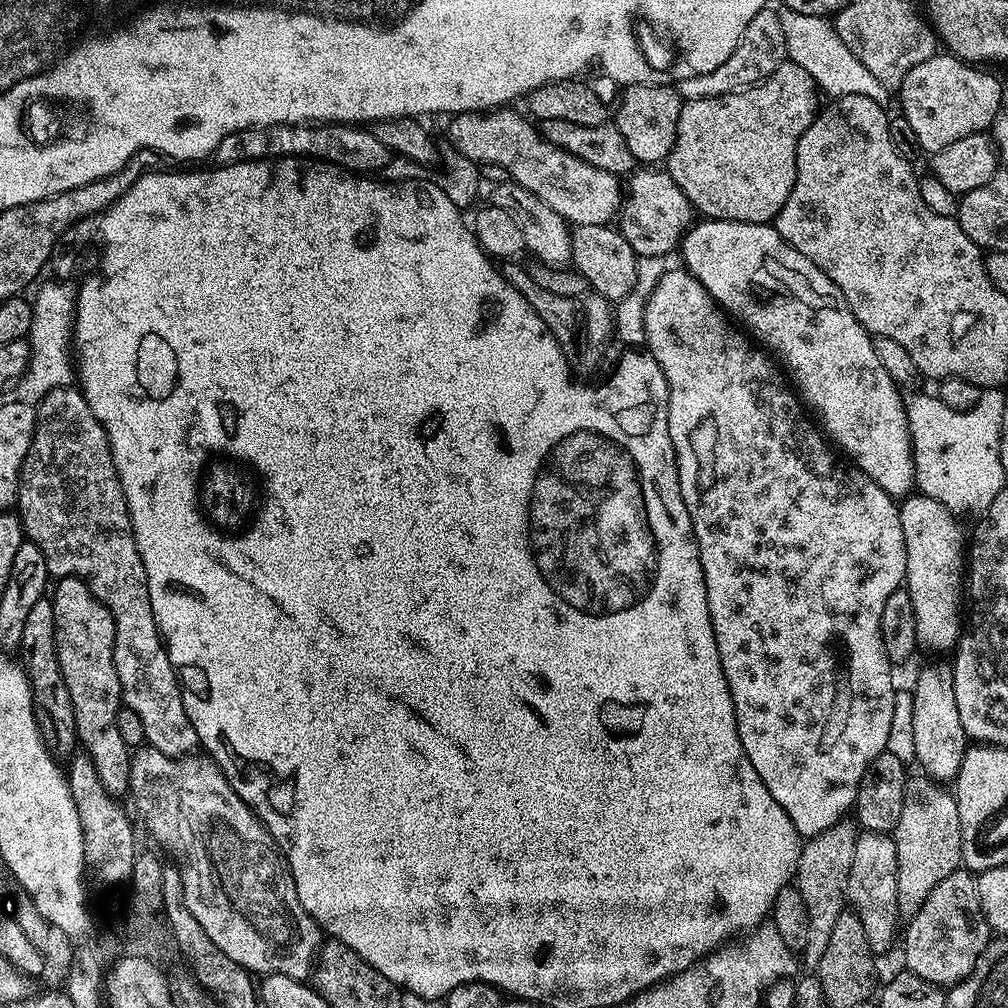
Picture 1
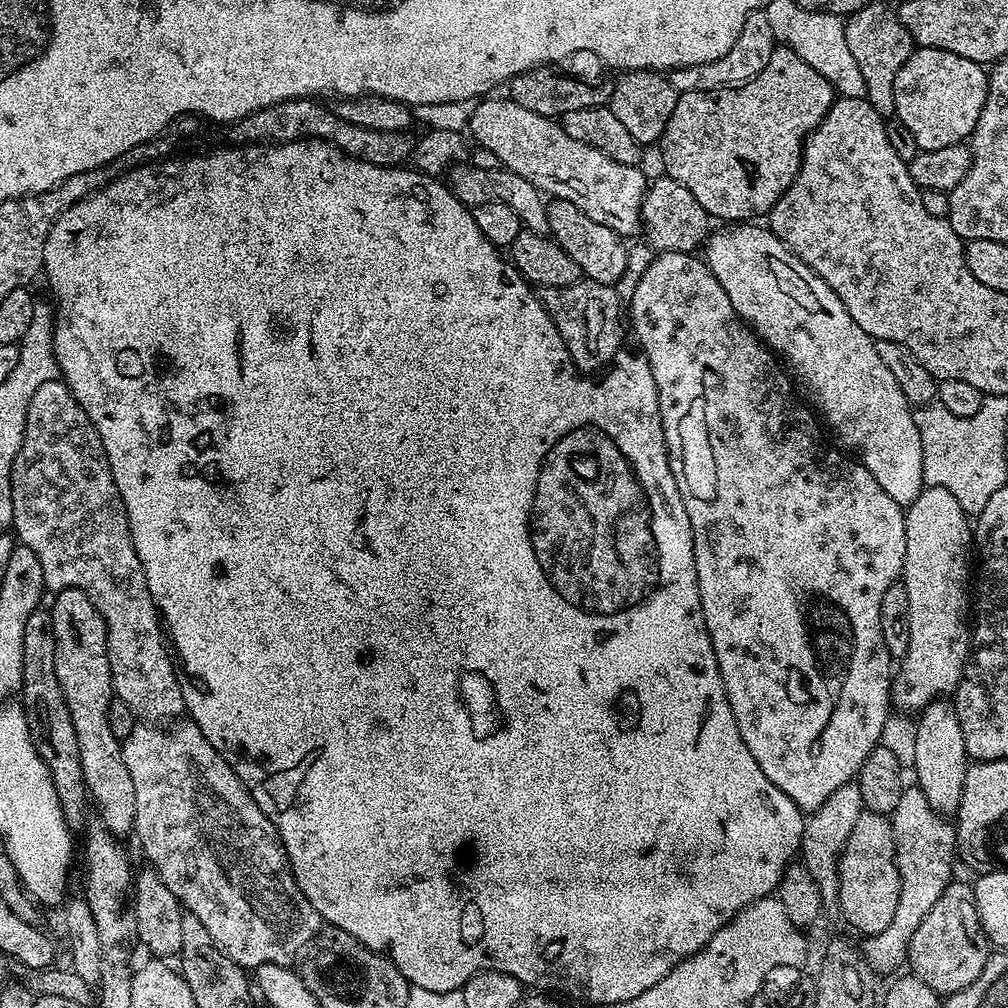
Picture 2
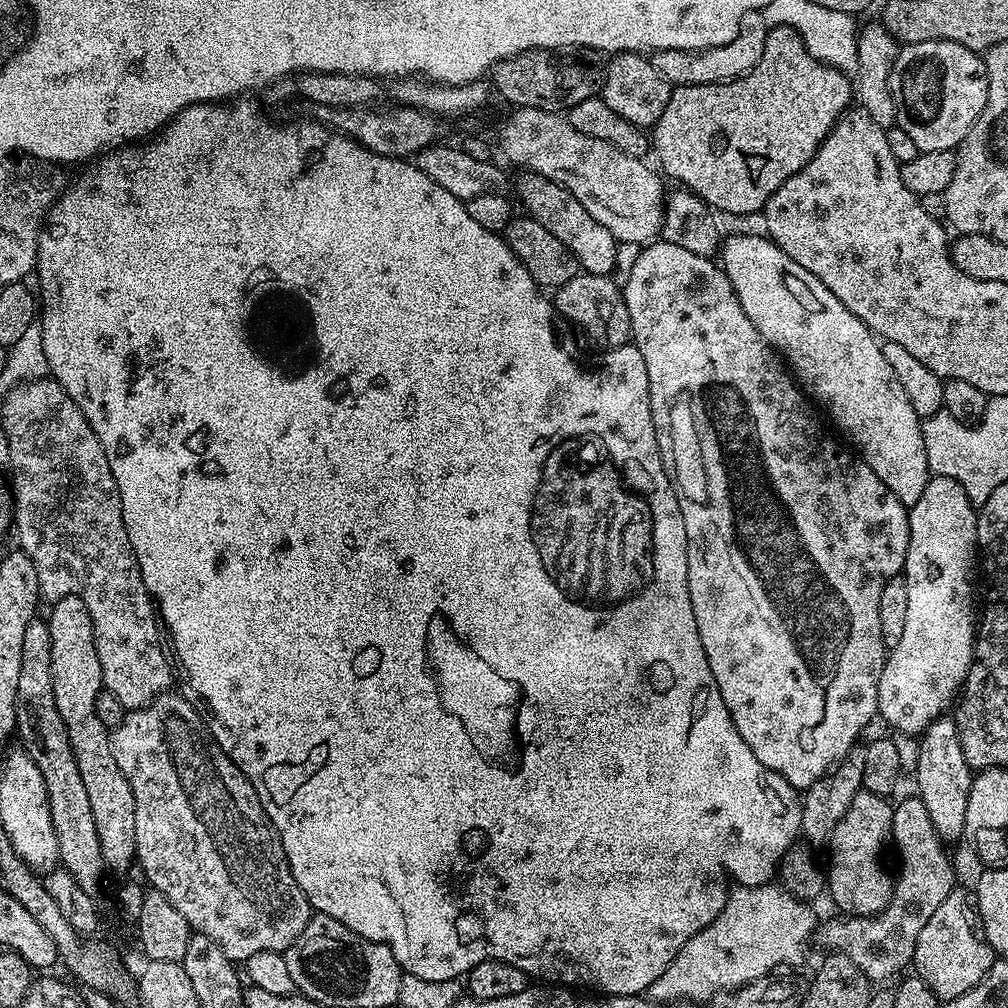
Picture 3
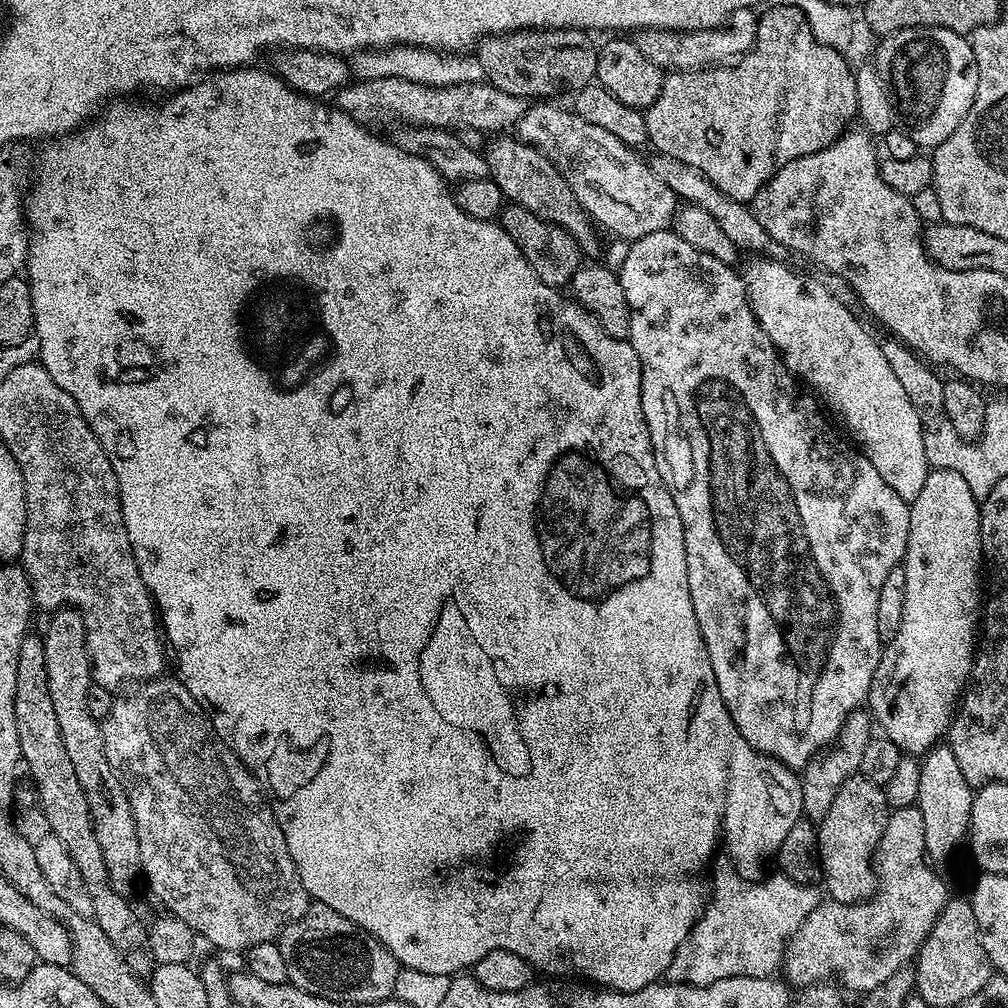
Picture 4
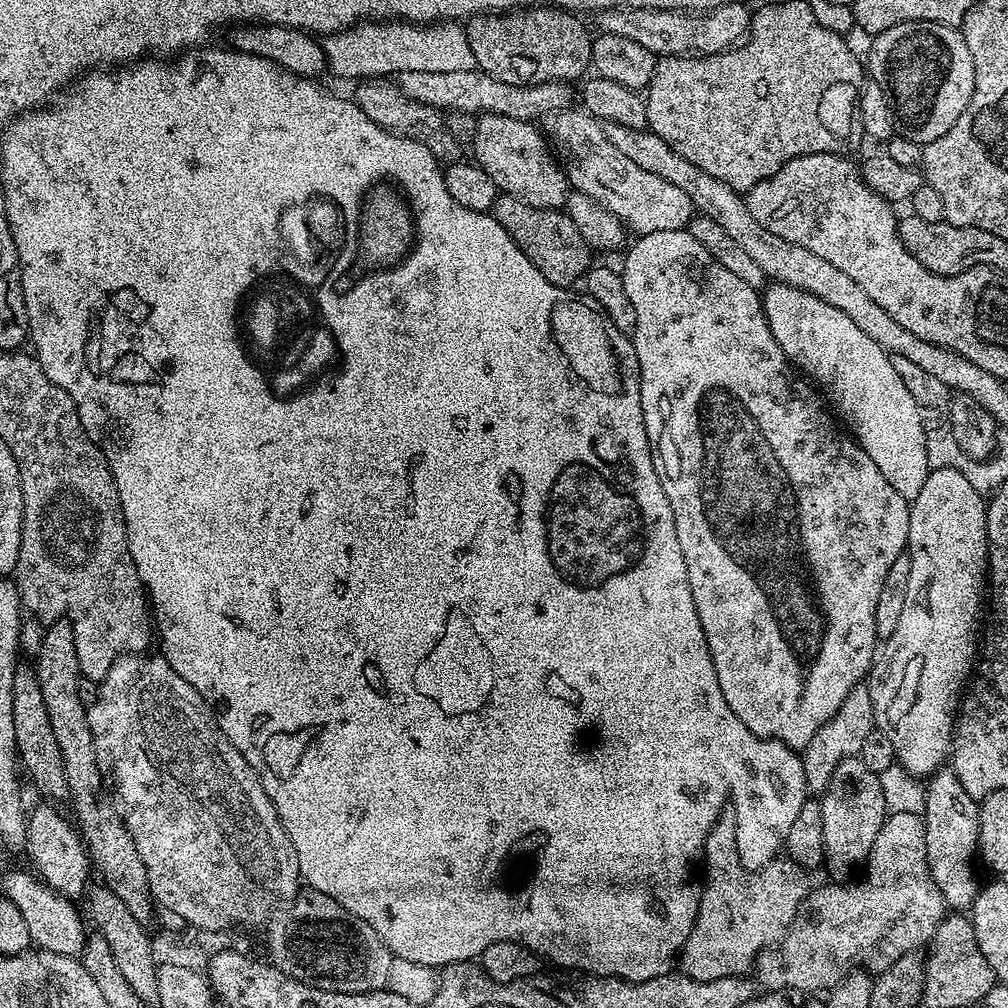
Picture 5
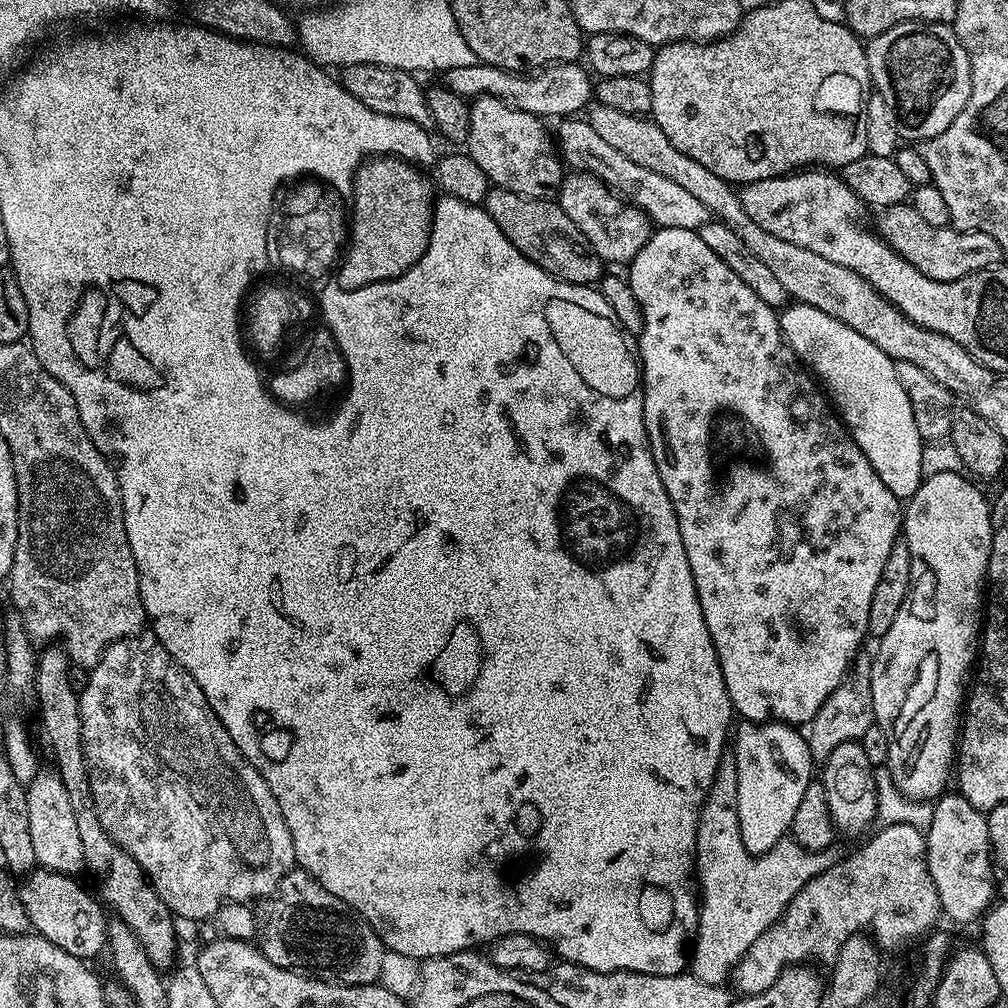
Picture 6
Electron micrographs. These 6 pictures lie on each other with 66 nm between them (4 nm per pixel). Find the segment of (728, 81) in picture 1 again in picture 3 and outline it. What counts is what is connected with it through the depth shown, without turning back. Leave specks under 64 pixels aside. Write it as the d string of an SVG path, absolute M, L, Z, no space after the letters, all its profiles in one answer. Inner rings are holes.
M761 11L746 14L736 37L724 46L706 48L702 52L657 52L651 57L654 70L673 86L682 84L723 84L726 80L737 79L749 72L762 58L766 46L769 26L763 21Z

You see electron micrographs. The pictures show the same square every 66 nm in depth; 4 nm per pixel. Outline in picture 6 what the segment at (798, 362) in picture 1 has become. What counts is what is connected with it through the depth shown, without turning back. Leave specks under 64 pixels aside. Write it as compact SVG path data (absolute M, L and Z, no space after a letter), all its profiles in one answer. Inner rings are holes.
M789 303L779 313L779 318L784 341L801 365L822 385L831 407L843 420L844 427L848 429L862 454L866 454L870 466L874 466L874 474L878 474L878 478L886 482L890 494L897 496L901 502L908 501L924 479L922 450L926 442L918 434L914 410L910 410L910 398L906 398L906 390L902 390L902 382L898 382L896 361L882 354L882 350L878 350L878 346L874 346L870 338L862 338L858 330L850 330L846 322L838 322L838 318L830 318L830 314L822 314L822 310L814 310L814 306L809 304Z

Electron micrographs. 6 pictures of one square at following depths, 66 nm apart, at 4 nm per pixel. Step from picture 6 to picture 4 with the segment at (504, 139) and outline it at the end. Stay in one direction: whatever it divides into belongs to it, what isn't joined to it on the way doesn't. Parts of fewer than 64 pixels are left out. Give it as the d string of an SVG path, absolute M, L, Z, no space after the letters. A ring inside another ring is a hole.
M496 138L493 144L491 141L487 145L486 159L491 179L502 190L505 201L522 206L538 214L538 218L566 230L578 242L581 253L599 253L602 244L596 241L597 229L588 213L576 203L576 195L570 190L566 178L562 178L562 174L533 144L525 144L519 138L504 139L508 138Z

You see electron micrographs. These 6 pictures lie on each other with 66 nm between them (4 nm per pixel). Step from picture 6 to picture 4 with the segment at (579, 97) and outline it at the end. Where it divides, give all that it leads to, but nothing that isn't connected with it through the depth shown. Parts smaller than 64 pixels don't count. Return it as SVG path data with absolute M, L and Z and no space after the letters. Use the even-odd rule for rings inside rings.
M382 78L381 80L365 80L364 92L355 92L351 86L339 93L339 107L353 116L360 124L376 126L379 120L405 120L411 126L422 128L447 128L459 130L473 128L485 134L504 134L515 129L522 118L526 107L525 97L506 94L506 90L498 90L494 85L481 82L478 84L451 84L445 88L429 88L427 84L399 80L398 78Z

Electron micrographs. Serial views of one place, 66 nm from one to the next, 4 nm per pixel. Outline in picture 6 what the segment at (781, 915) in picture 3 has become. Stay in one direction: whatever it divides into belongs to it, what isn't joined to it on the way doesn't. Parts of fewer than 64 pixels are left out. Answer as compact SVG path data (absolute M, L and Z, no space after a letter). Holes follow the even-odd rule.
M725 758L721 760L708 797L700 807L696 827L695 875L702 907L690 948L690 972L699 980L727 981L750 946L754 946L756 939L780 919L794 894L798 894L808 880L824 871L830 863L827 851L809 852L791 838L780 839L766 853L749 853L739 833L737 798L735 762Z

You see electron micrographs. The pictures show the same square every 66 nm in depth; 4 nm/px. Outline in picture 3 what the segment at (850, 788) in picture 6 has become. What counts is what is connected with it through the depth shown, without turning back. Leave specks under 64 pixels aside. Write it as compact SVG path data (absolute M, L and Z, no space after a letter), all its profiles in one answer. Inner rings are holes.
M861 791L850 802L850 810L838 822L838 826L832 831L832 838L826 845L828 851L828 864L826 863L826 892L832 900L841 908L844 916L876 916L883 912L892 897L894 883L893 873L884 869L884 860L880 855L884 852L884 843L889 843L892 834L892 810L893 805L885 797Z

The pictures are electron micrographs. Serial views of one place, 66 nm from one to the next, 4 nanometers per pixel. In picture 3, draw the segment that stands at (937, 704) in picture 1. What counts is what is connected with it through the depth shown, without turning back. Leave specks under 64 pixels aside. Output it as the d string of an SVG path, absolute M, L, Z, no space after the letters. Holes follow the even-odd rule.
M955 719L936 720L919 737L919 741L918 766L914 773L917 788L915 791L926 806L926 814L930 814L930 822L934 822L934 830L940 835L941 840L951 842L957 839L959 841L964 835L966 798L970 798L974 772L969 768L962 754Z

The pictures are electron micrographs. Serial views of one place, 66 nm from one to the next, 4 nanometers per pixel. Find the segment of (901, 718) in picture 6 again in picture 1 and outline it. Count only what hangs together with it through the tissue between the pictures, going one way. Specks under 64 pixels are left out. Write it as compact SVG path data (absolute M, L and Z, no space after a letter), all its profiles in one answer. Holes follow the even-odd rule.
M912 494L907 497L899 505L900 509L900 521L902 522L902 534L906 538L906 570L908 571L906 577L906 587L910 594L910 602L914 602L914 618L916 619L916 625L918 626L918 638L920 644L923 647L928 647L932 652L948 652L951 653L955 649L960 634L962 631L962 612L960 616L960 592L965 591L966 588L966 532L960 529L961 521L957 517L953 516L950 510L946 510L946 506L942 506L942 502L934 502L934 498L925 496L923 494Z

